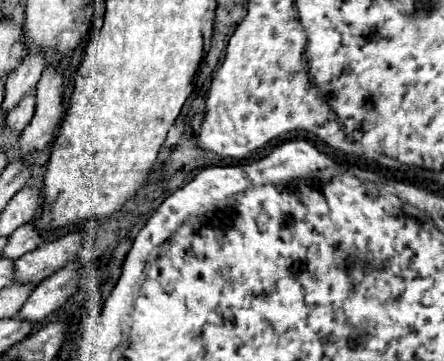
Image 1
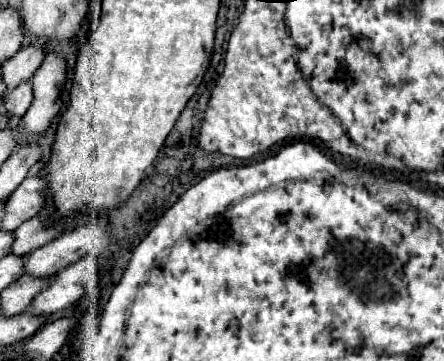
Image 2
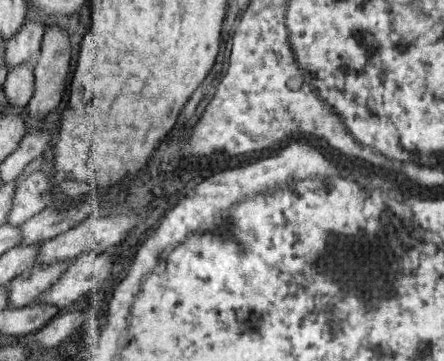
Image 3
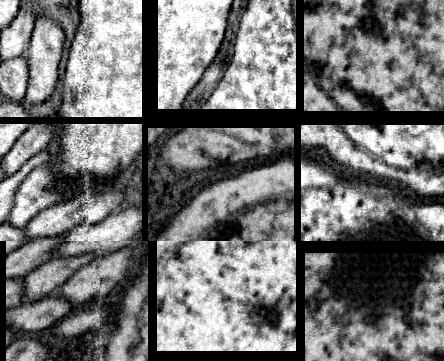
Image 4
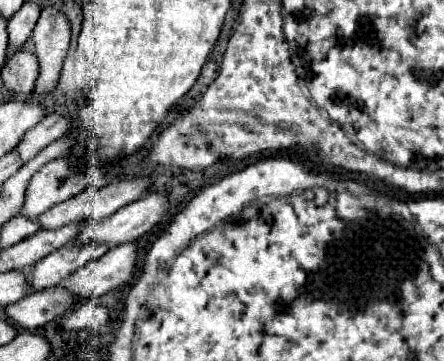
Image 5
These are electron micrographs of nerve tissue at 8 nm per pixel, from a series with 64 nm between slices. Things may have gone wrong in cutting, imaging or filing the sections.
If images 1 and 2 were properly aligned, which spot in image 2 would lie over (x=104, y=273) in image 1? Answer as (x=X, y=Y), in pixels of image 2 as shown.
(x=103, y=277)

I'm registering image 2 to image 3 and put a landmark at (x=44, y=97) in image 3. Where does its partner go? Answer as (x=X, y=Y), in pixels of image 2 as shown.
(x=44, y=100)

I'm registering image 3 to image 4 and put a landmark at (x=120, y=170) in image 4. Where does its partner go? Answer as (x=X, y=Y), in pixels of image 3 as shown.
(x=126, y=168)

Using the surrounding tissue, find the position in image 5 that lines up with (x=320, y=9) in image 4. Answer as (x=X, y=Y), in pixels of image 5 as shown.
(x=312, y=19)

